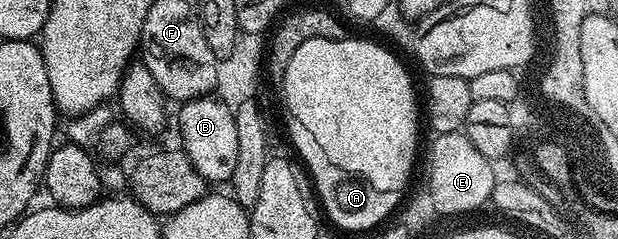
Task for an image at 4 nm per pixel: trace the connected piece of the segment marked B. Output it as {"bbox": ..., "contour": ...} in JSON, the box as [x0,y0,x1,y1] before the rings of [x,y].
{"bbox":[177,95,239,183],"contour":[[[213,95],[194,97],[184,102],[177,113],[177,125],[181,128],[180,148],[191,159],[195,171],[203,175],[206,183],[232,182],[235,162],[239,156],[239,131],[235,131],[235,113]]]}

